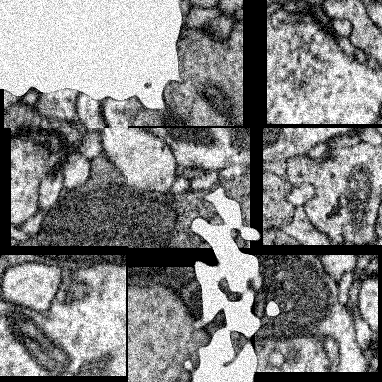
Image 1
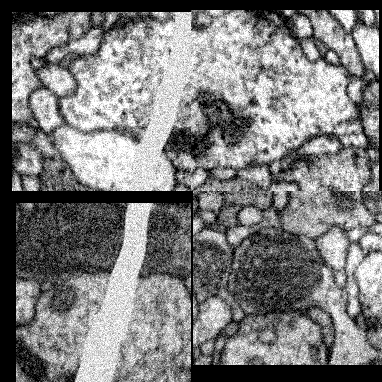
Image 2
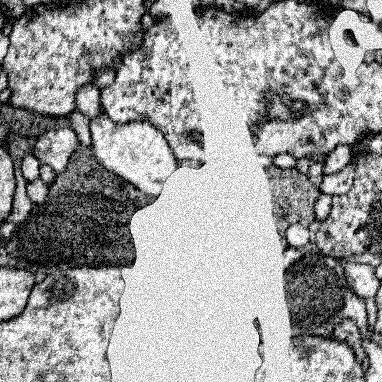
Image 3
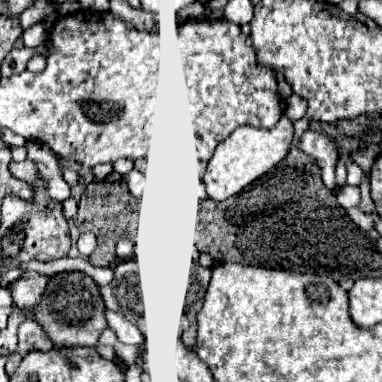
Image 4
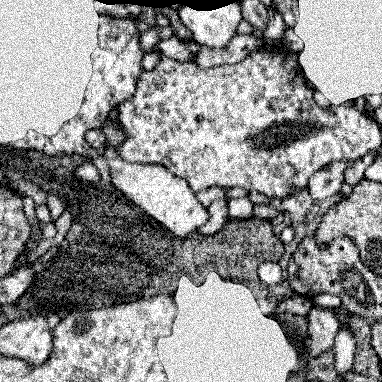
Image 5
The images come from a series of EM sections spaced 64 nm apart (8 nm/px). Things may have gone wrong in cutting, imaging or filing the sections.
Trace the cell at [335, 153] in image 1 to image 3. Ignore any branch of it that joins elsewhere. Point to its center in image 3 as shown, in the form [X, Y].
[363, 221]

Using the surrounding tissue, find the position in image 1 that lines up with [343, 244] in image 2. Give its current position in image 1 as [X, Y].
[347, 269]

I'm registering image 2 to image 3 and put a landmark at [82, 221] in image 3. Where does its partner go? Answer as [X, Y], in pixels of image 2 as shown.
[79, 232]

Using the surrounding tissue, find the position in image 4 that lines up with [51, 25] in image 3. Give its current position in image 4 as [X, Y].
[341, 33]

